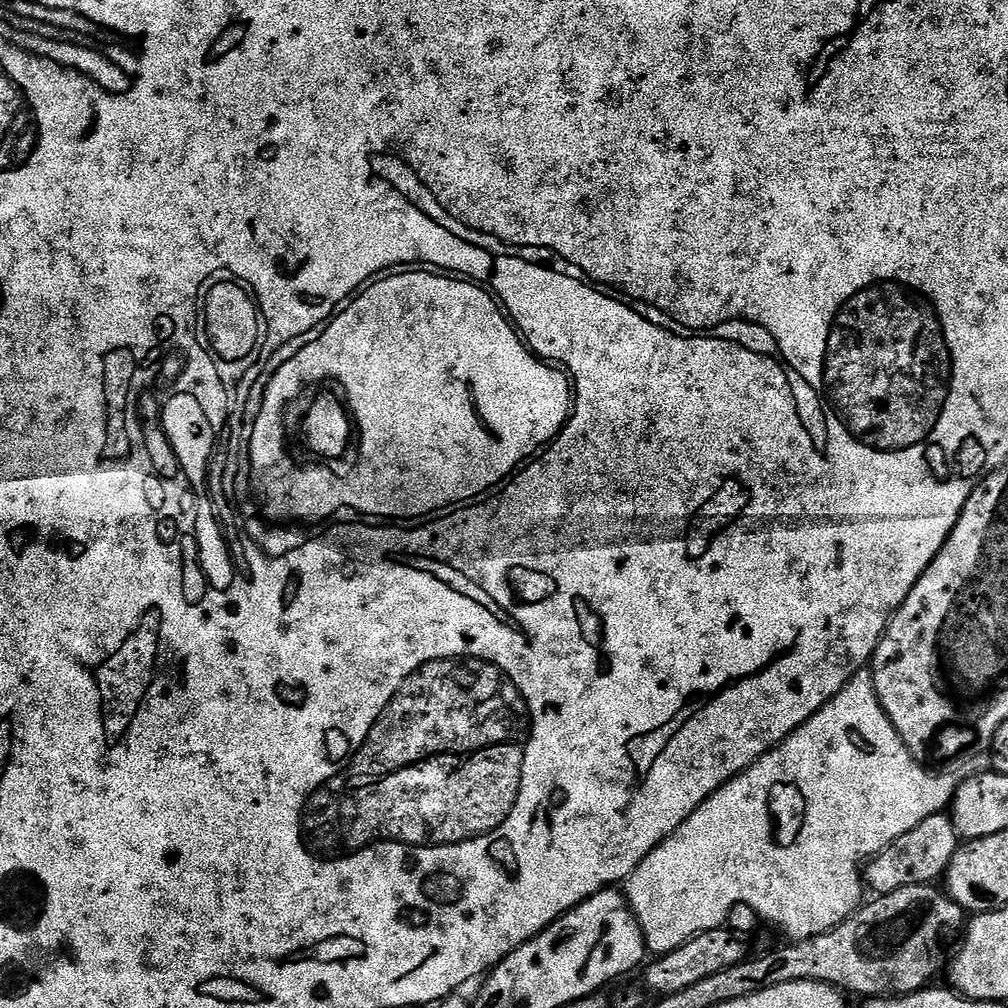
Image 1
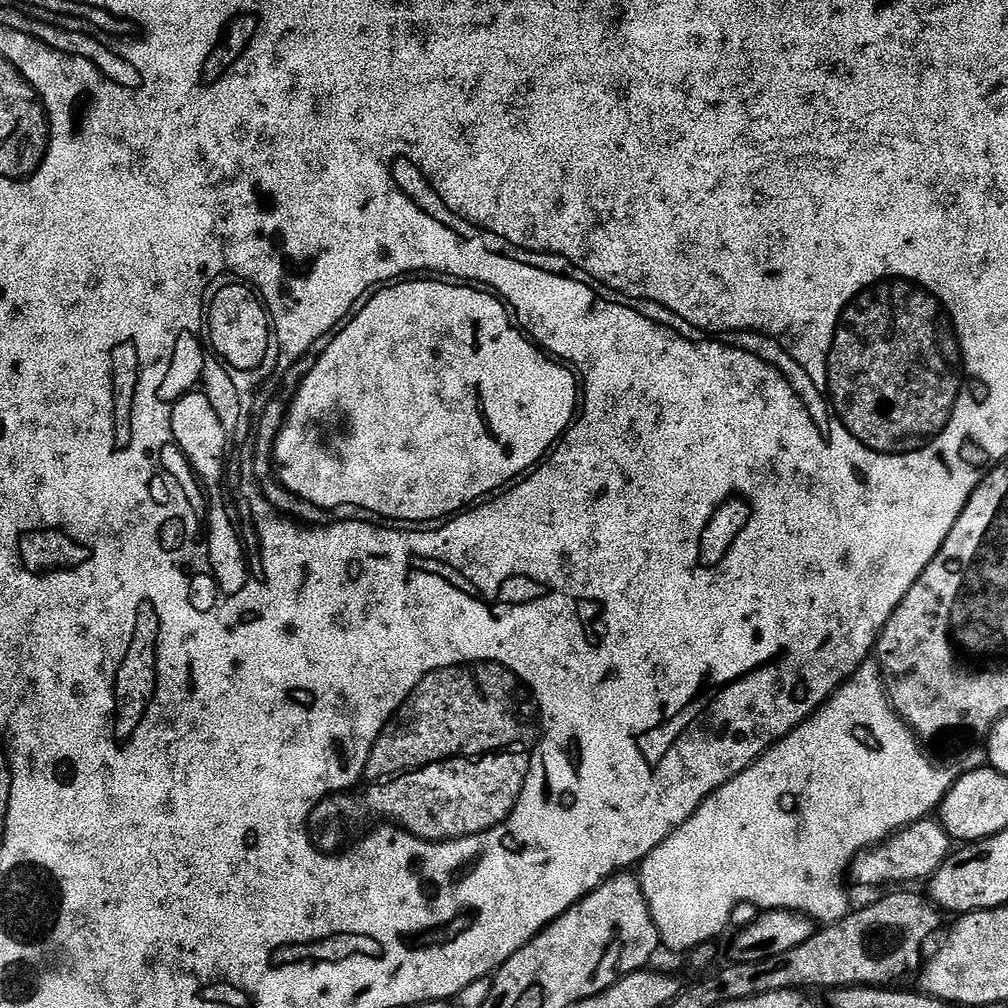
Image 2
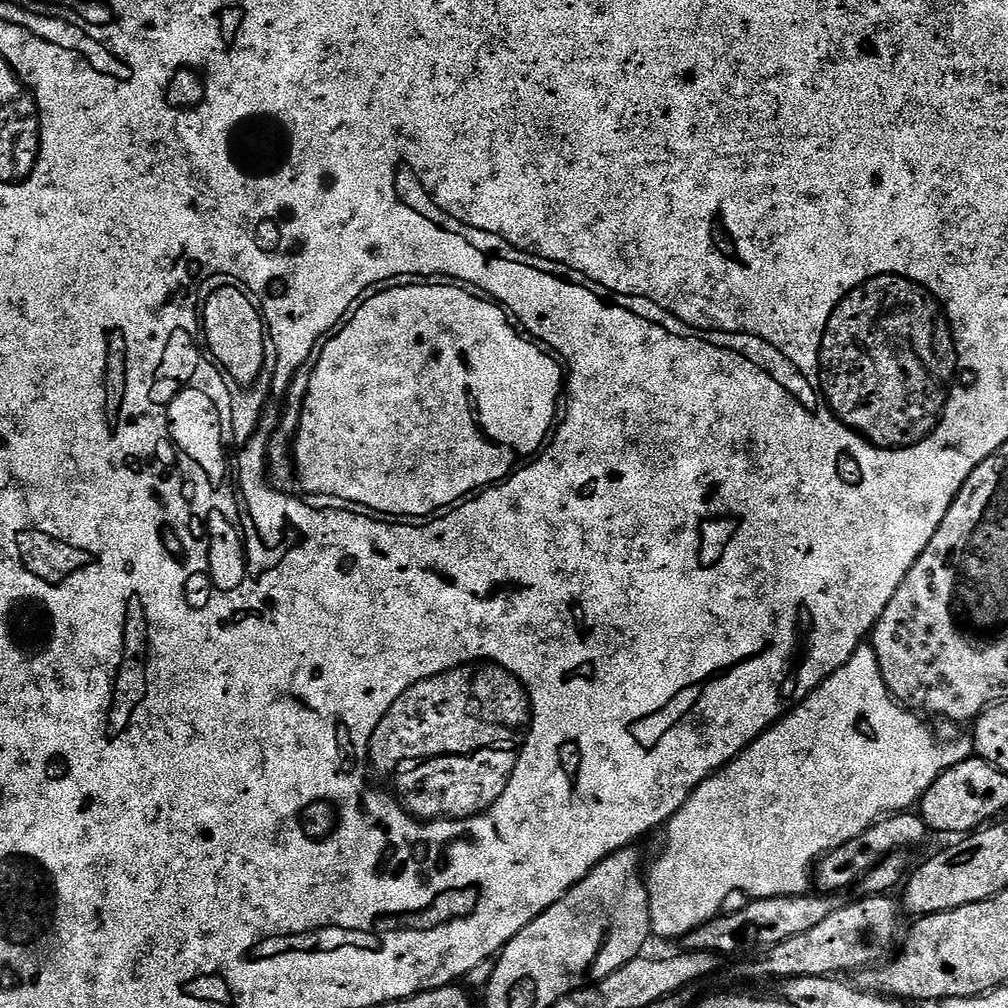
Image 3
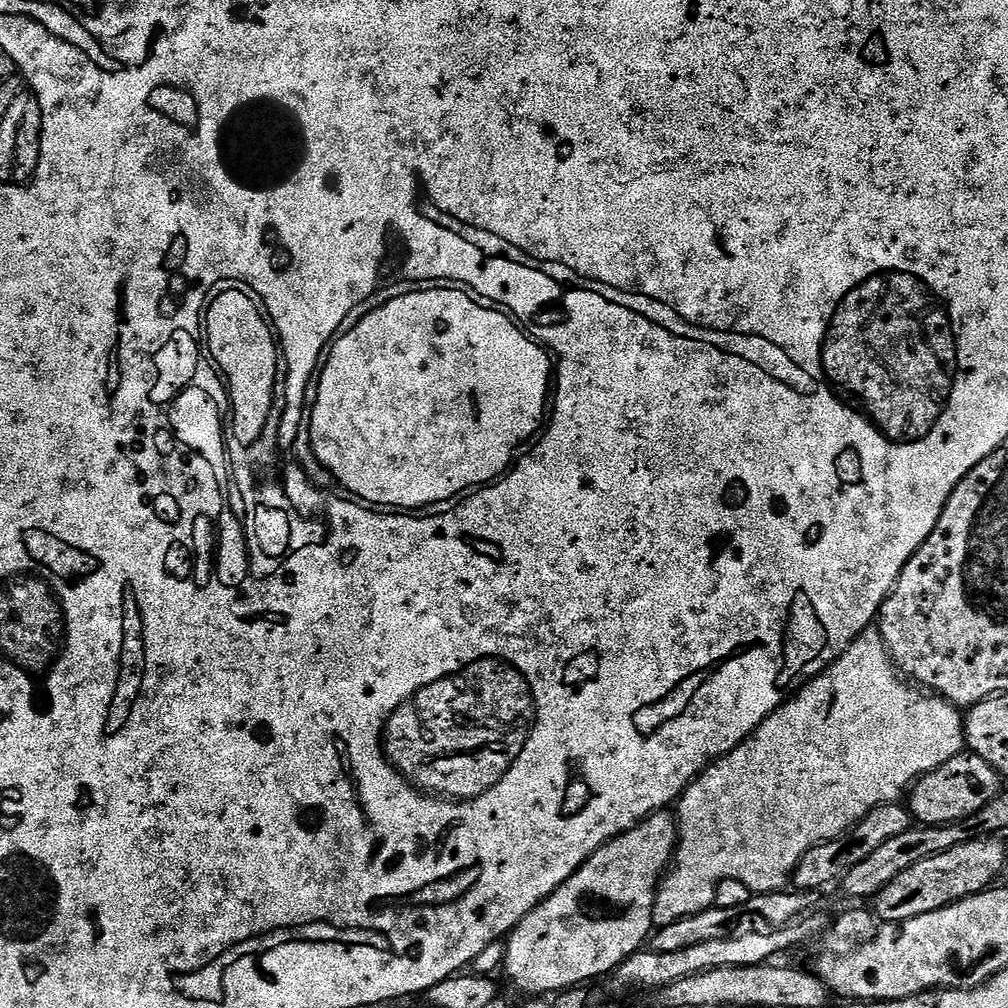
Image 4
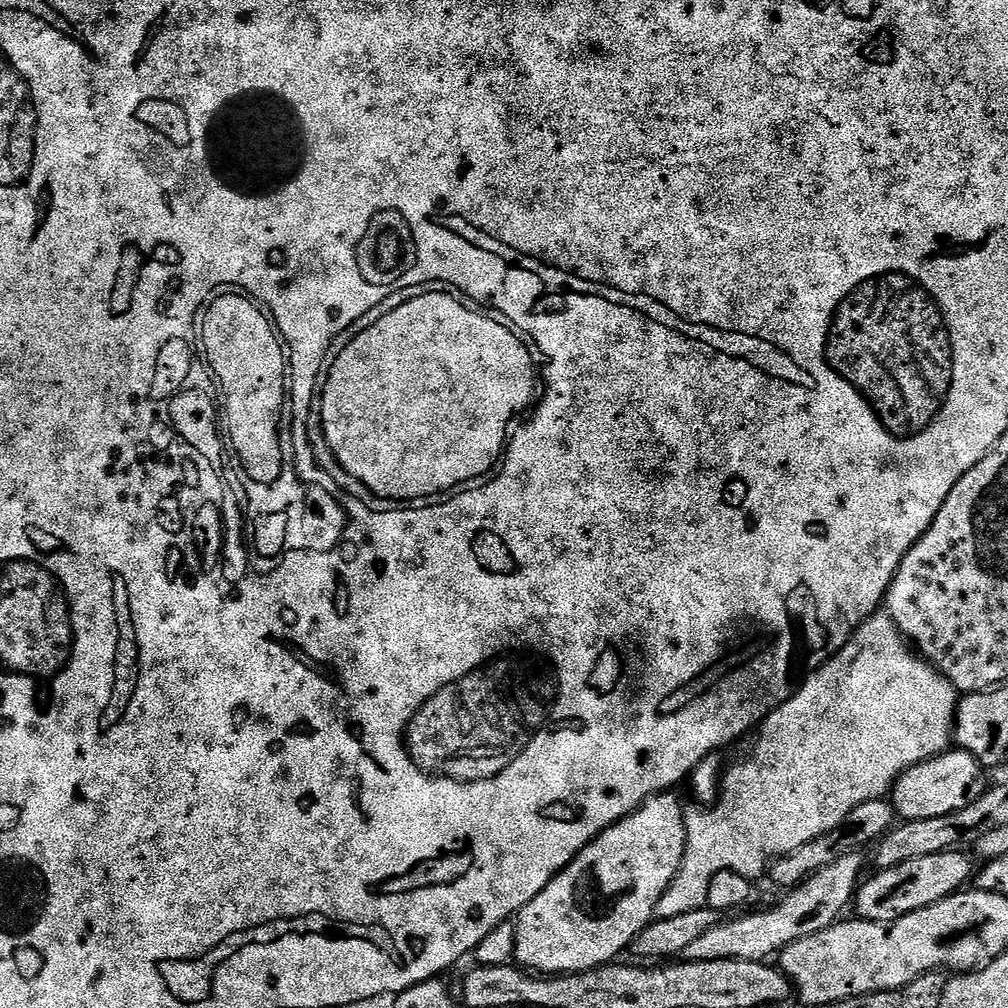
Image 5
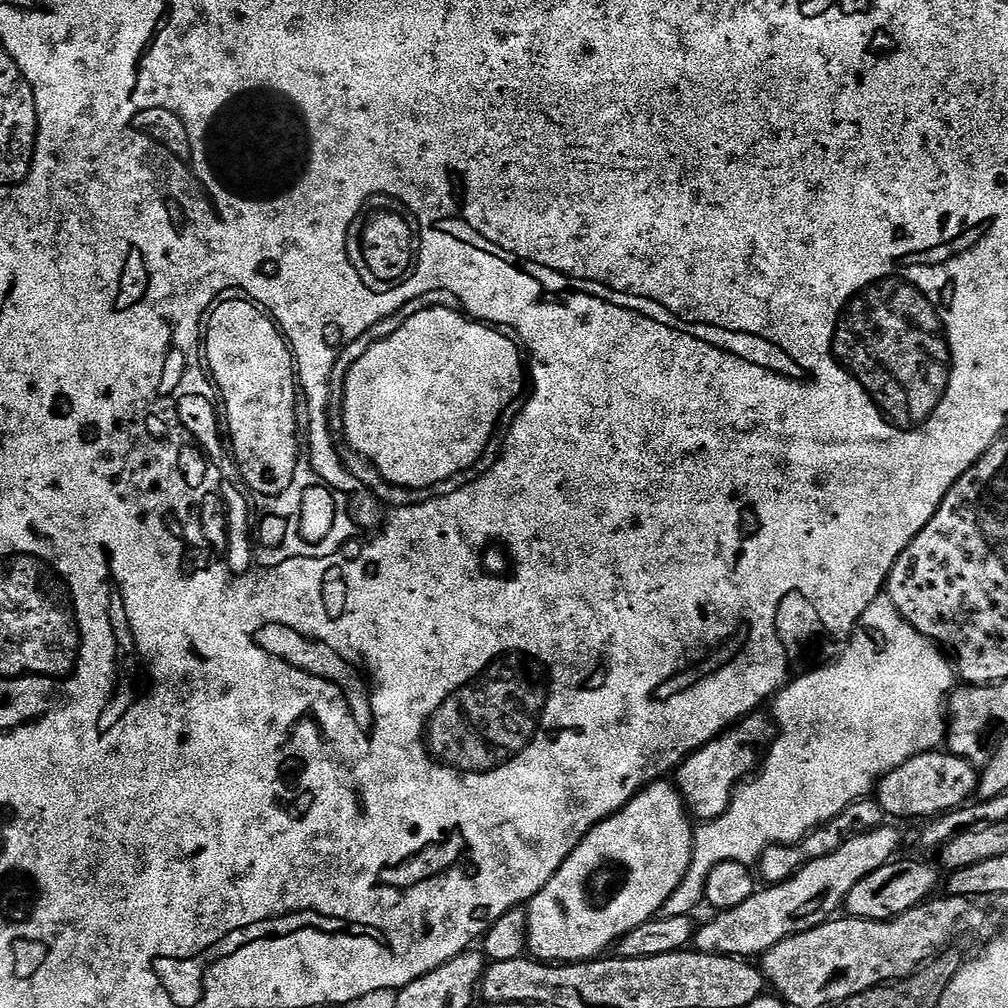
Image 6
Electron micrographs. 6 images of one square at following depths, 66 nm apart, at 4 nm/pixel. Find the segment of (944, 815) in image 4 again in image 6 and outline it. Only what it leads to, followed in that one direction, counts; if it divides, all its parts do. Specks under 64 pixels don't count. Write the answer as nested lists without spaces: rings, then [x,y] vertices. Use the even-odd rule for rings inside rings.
[[[937,750],[918,754],[902,762],[902,766],[890,770],[878,781],[874,796],[889,817],[920,822],[964,807],[977,795],[979,786],[980,772],[977,765],[958,758],[950,751]]]

